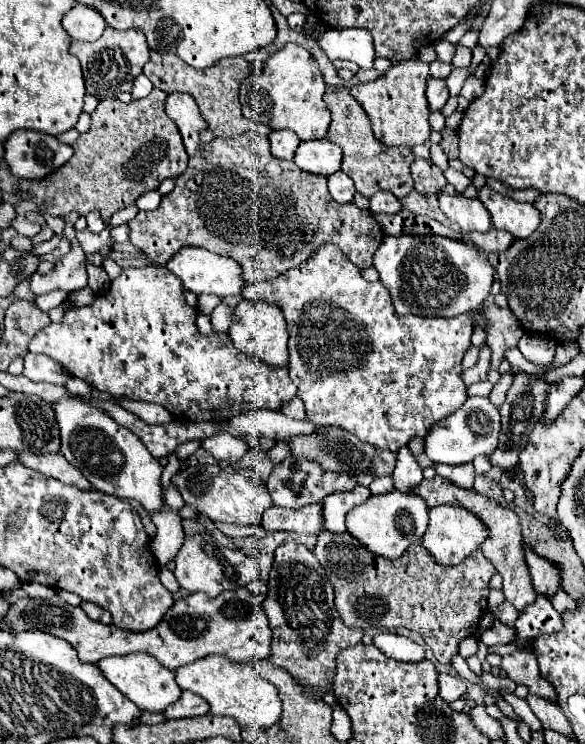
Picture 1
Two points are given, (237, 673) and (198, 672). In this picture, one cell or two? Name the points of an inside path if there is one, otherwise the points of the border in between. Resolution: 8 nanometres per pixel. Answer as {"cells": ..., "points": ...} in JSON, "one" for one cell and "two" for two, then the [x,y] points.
{"cells":"one","points":[[217,683]]}

